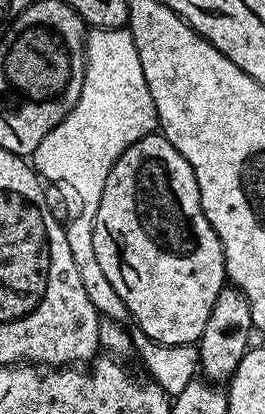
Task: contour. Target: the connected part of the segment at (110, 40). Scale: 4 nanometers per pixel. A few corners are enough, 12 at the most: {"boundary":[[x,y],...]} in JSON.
{"boundary":[[91,29],[72,112],[32,165],[74,193],[65,223],[99,315],[128,315],[92,248],[112,164],[158,129],[129,29]]}

